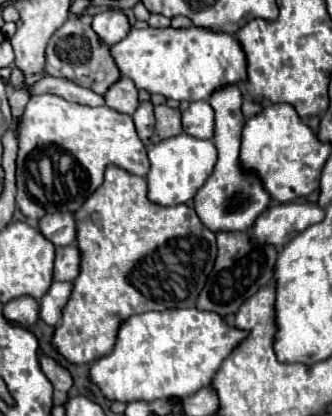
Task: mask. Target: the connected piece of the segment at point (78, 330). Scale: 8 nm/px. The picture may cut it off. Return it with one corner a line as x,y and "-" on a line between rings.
109,165
103,185
75,213
77,245
81,247
81,275
75,279
75,289
63,309
63,319
55,329
53,343
59,353
77,365
93,363
113,351
117,331
125,319
145,311
165,311
175,307
193,307
217,257
215,233
209,231
189,205
163,207
147,199
145,177

